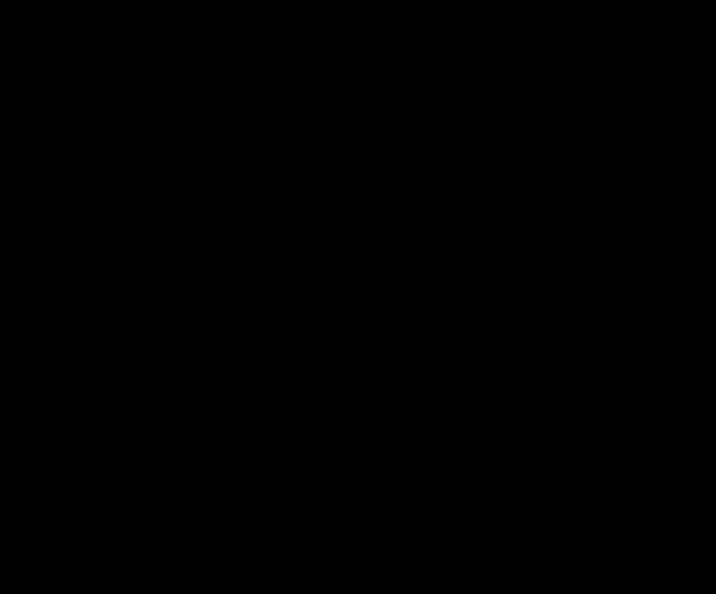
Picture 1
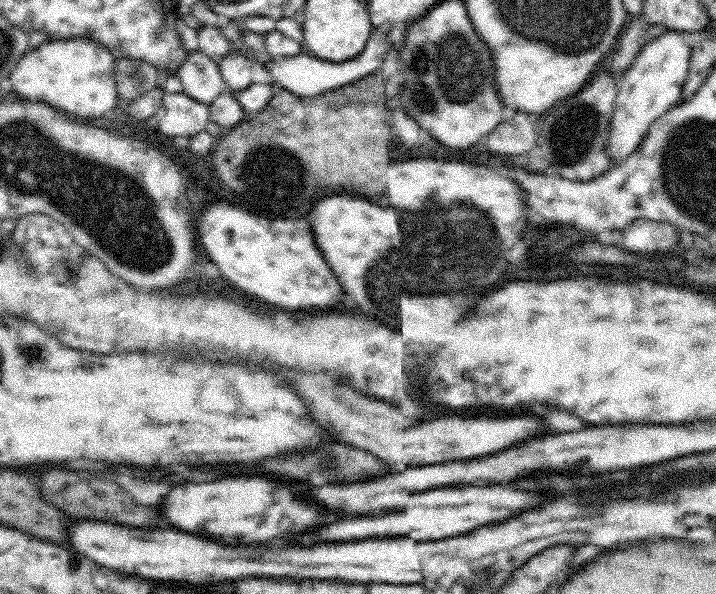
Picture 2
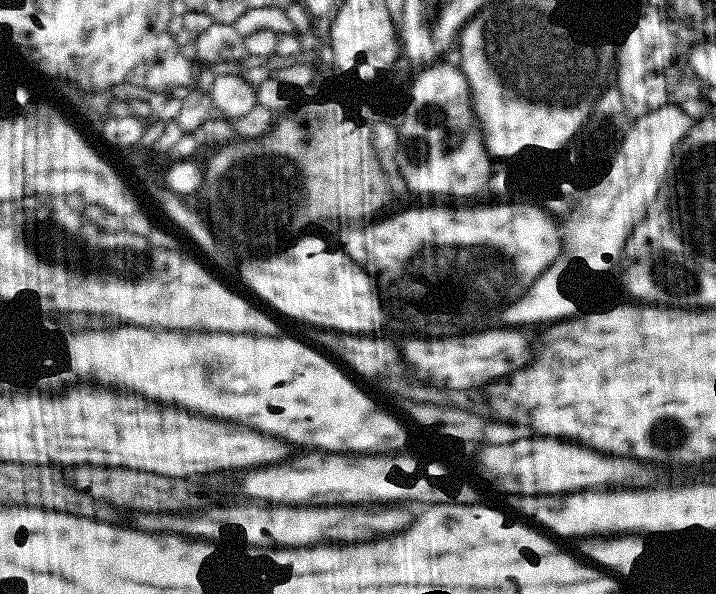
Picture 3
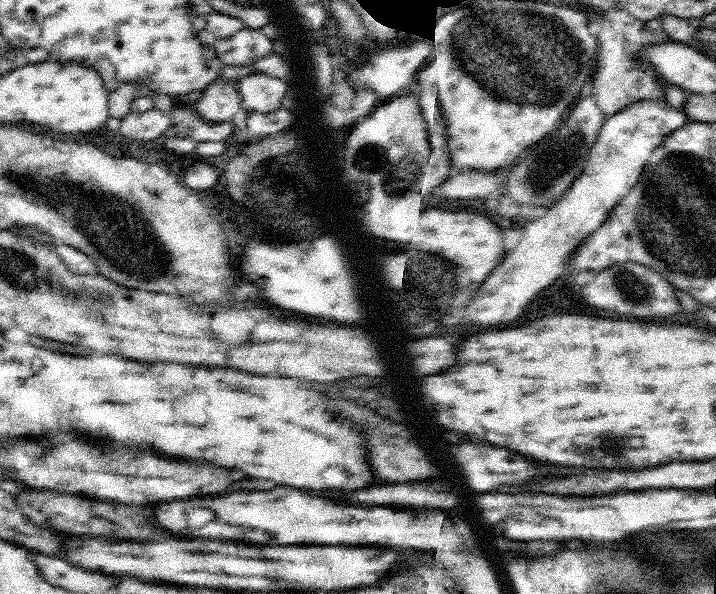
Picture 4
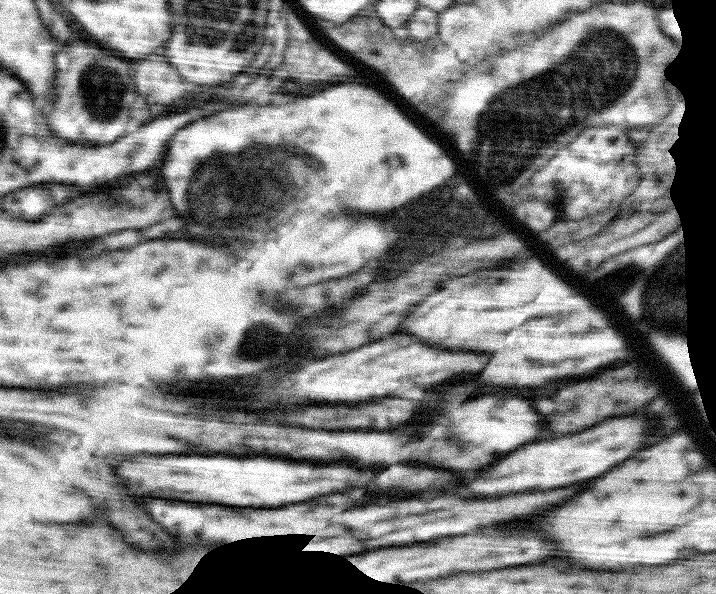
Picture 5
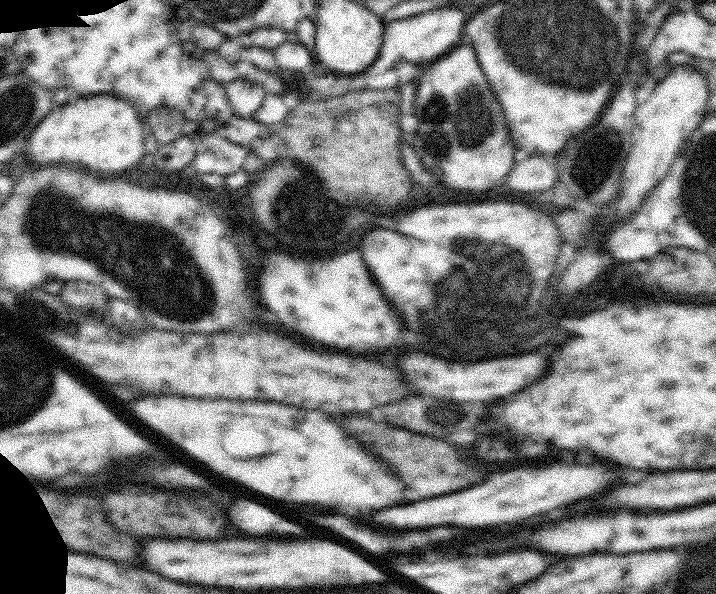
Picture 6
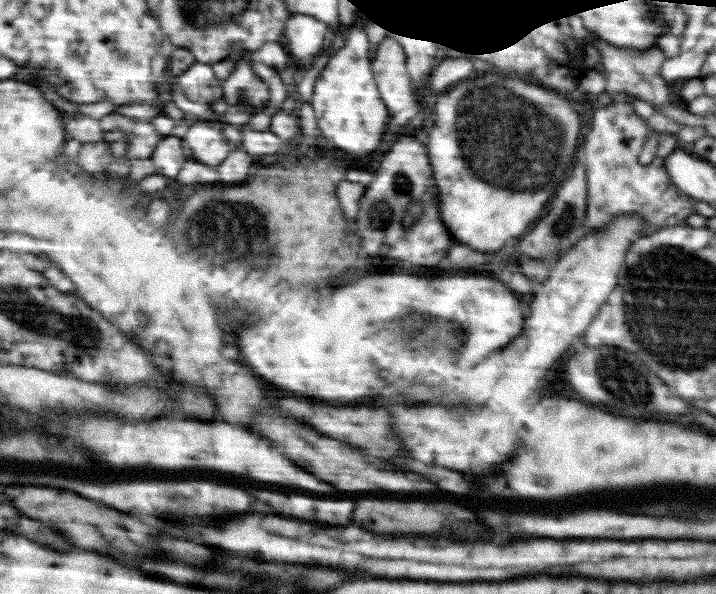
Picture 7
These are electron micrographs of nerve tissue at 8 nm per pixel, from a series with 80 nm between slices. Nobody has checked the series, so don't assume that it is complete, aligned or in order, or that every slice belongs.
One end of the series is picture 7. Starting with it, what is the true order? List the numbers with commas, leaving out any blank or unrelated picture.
7, 3, 4, 6, 2, 5

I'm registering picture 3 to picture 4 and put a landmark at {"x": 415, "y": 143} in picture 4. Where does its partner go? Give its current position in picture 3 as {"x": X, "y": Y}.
{"x": 466, "y": 94}

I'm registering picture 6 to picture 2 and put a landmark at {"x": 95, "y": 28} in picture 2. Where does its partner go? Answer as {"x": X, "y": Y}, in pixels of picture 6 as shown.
{"x": 125, "y": 71}

